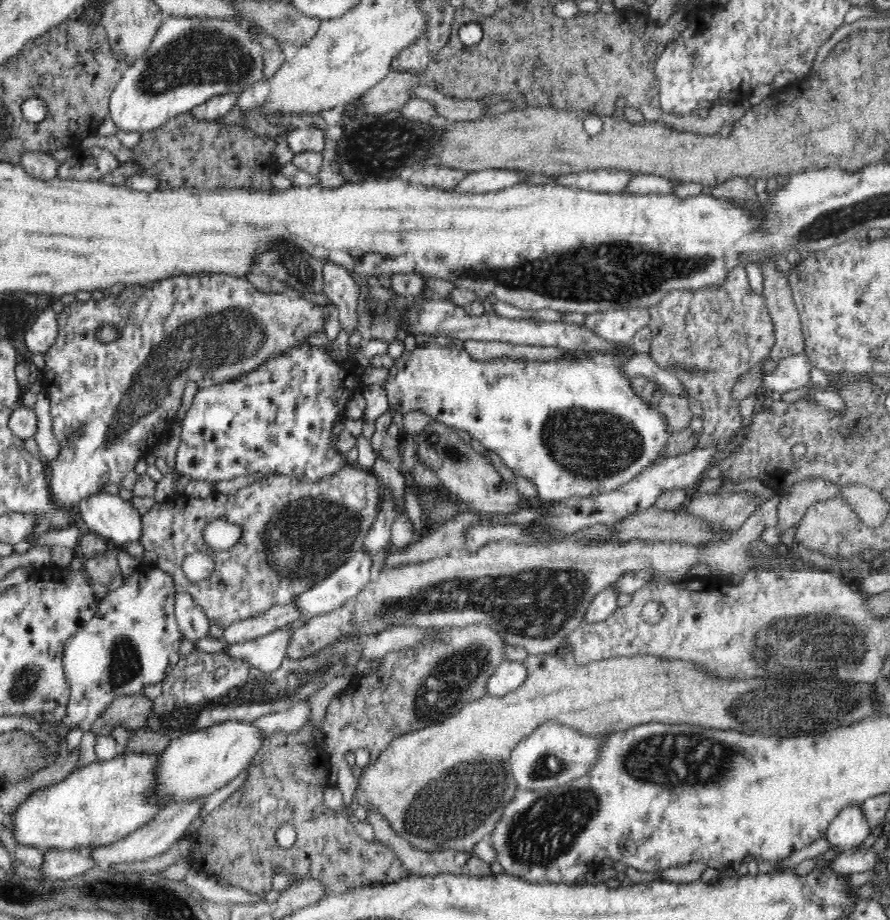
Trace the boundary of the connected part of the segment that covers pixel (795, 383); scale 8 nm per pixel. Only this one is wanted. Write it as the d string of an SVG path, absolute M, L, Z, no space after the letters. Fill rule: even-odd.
M800 352L784 357L773 372L764 371L761 374L761 386L767 388L768 393L773 391L788 391L802 388L810 382L808 373L814 368L813 362L809 360L809 354Z

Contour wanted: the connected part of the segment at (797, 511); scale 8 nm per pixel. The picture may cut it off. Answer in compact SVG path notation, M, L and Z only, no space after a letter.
M808 478L794 482L790 486L790 492L777 496L779 505L775 527L784 532L788 527L796 526L811 504L832 499L839 494L839 490L825 478Z

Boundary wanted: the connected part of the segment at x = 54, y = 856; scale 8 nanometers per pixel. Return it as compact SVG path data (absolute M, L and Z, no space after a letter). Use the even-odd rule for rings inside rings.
M51 850L43 852L41 869L48 879L68 880L94 867L102 868L98 861L93 860L82 850Z

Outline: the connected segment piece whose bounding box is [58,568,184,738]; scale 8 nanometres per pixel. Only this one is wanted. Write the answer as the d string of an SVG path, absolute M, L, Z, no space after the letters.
M160 568L136 570L125 578L124 584L98 604L97 615L85 623L70 639L66 640L63 650L65 677L70 687L70 700L66 722L60 725L58 733L65 738L70 726L79 726L84 732L90 729L94 720L117 698L142 693L145 686L158 684L179 661L178 647L183 640L175 620L176 587L174 576Z

